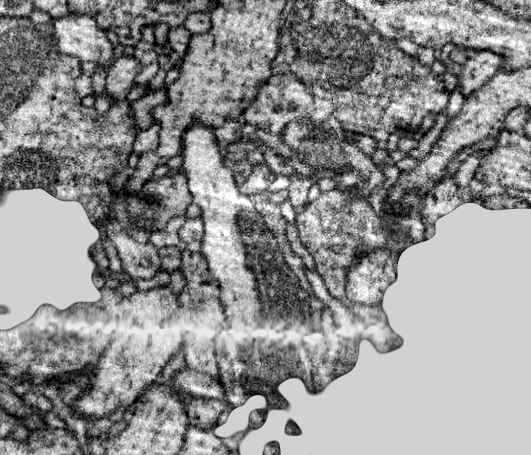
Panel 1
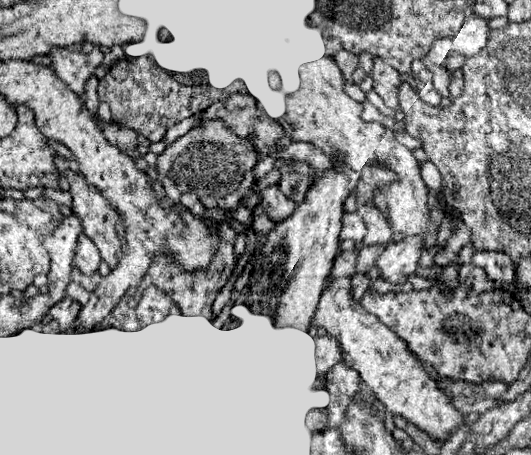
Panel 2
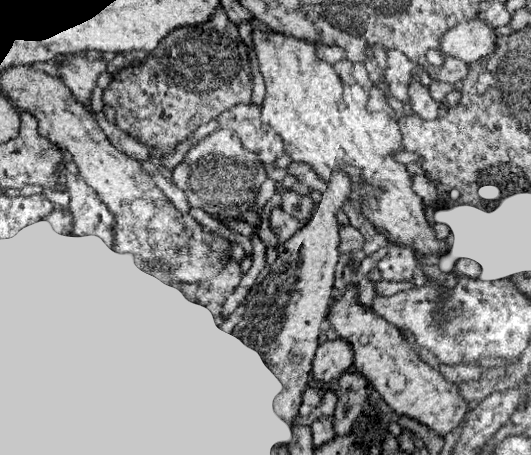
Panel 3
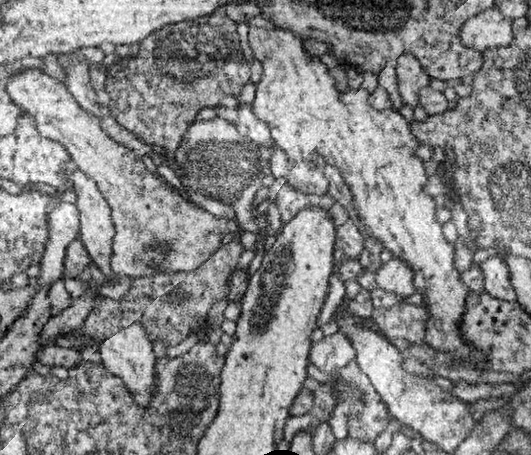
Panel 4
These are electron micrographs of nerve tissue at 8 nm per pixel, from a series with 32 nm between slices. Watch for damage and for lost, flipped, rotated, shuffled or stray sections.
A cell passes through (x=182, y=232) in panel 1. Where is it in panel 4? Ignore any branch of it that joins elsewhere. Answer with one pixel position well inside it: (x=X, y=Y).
(x=349, y=241)

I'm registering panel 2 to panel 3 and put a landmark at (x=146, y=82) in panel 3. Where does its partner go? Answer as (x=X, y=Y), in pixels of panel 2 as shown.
(x=141, y=76)

